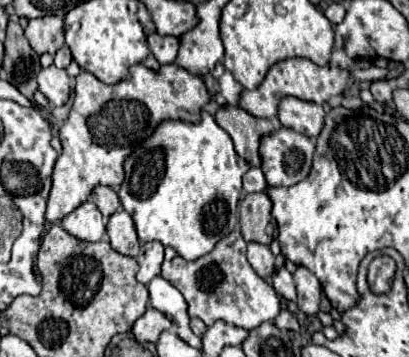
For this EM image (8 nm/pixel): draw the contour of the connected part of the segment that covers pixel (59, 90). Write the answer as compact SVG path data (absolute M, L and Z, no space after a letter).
M55 66L43 68L37 76L37 82L39 82L39 90L49 98L53 106L63 106L67 102L71 86L65 70L59 70Z

